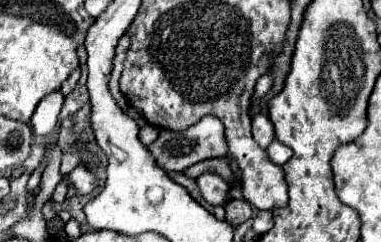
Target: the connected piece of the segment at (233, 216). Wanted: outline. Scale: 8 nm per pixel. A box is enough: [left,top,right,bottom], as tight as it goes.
[226,200,252,226]

